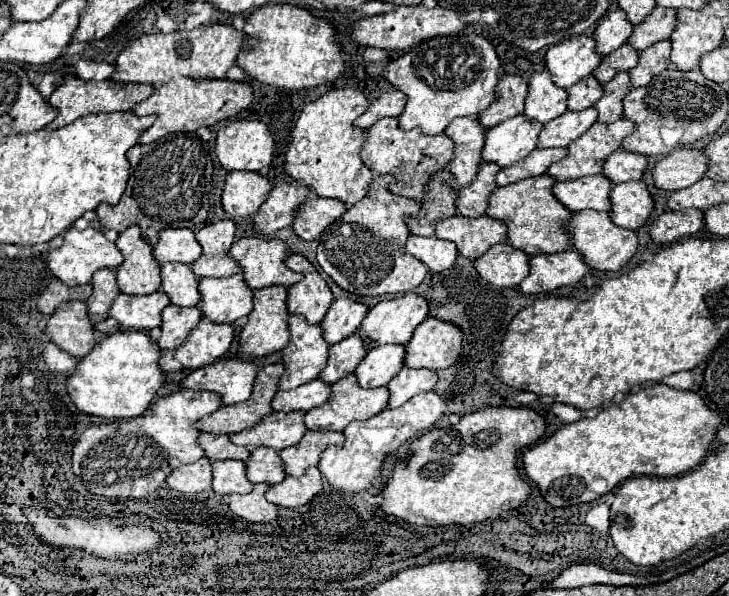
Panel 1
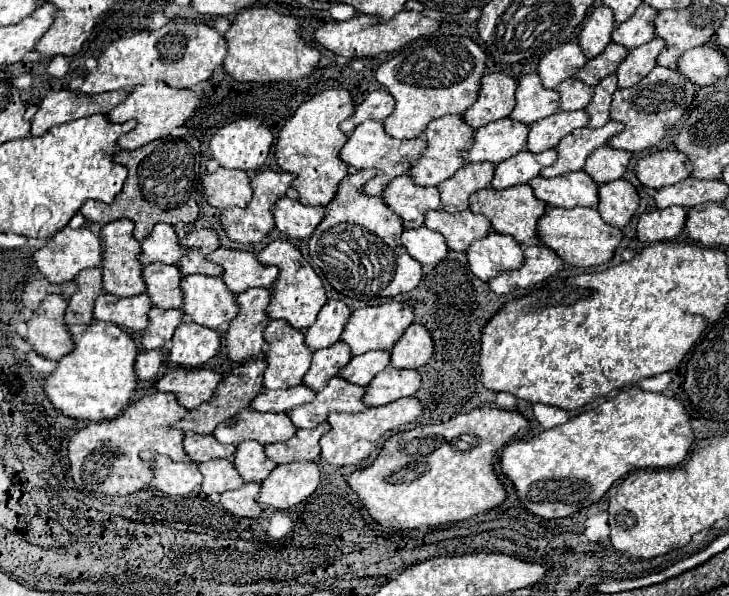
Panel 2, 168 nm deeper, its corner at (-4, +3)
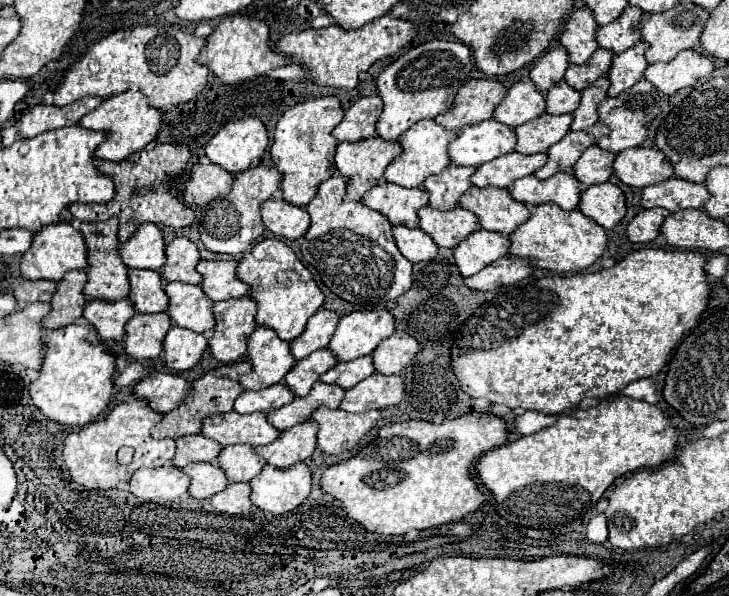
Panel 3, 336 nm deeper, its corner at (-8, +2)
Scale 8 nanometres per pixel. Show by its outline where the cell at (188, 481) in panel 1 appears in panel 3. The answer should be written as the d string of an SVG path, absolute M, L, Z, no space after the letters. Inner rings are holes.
M171 465L157 469L141 467L129 479L129 493L133 493L143 501L153 501L153 499L173 501L183 493L187 493L187 489L189 489L189 477L181 469Z

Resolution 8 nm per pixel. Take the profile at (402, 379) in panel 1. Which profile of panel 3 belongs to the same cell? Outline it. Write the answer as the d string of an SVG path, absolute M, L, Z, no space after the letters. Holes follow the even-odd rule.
M373 373L355 387L345 391L339 409L349 413L363 413L369 409L385 409L397 405L403 399L405 387L401 375L381 375Z

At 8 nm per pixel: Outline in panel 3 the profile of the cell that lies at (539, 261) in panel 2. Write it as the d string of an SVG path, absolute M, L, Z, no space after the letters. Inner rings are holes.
M501 257L489 267L481 269L477 275L463 279L469 289L475 291L493 291L497 287L513 285L525 277L529 277L533 271L531 265L525 265L525 261L519 261L515 257Z

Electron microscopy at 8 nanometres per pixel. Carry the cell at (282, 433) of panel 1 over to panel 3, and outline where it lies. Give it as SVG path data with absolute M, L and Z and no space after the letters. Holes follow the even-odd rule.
M235 411L209 415L203 421L201 435L215 439L223 447L233 443L247 443L247 445L269 445L279 437L279 431L267 423L265 413L249 413L241 415Z

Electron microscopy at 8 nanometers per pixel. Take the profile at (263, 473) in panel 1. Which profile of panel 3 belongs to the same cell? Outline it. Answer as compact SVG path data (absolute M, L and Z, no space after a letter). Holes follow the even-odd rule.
M231 445L221 449L217 465L225 471L229 481L235 483L235 481L251 481L261 471L265 461L263 457L255 455L253 447L249 445Z

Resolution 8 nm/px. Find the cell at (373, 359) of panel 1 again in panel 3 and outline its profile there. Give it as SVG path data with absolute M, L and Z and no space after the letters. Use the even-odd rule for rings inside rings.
M359 357L355 361L347 361L347 363L337 363L333 369L325 371L319 381L321 383L329 383L329 385L337 385L343 389L351 389L353 385L357 385L359 381L363 381L365 377L373 375L373 359L371 357Z

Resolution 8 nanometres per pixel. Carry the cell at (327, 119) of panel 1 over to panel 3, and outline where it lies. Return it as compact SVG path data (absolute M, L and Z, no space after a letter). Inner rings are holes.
M337 97L311 99L287 109L285 115L281 115L275 127L275 137L273 137L269 155L277 171L283 173L281 191L287 203L305 207L317 193L317 185L329 179L337 171L333 165L337 139L331 135L331 131L341 119L343 119L343 109Z

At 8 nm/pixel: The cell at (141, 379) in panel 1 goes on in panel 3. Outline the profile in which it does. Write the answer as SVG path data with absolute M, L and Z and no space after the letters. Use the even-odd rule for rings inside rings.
M75 321L67 327L53 329L43 337L43 363L39 369L39 377L31 381L29 395L31 403L43 411L43 415L55 423L83 427L91 421L97 421L109 409L111 393L113 393L113 375L115 375L115 355L107 353L103 345L95 345L95 331L85 321Z

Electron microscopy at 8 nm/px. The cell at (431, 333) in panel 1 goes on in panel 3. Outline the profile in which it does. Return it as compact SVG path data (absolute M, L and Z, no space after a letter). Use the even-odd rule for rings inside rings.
M395 331L373 351L371 357L375 371L381 375L397 375L415 359L417 351L419 343L413 337L403 331Z

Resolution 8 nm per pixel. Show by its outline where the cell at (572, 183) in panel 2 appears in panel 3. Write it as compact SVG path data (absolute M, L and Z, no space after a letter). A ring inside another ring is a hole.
M555 173L549 179L537 179L535 175L527 175L515 181L509 187L513 199L525 205L541 205L555 203L565 211L571 211L579 203L579 183L571 173Z

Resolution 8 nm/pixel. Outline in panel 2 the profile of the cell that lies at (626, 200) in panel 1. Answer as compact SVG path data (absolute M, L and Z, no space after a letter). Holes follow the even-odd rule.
M621 178L615 182L607 182L599 186L599 214L601 218L617 228L625 228L635 210L639 208L639 194L635 190L635 186L631 186L629 180Z

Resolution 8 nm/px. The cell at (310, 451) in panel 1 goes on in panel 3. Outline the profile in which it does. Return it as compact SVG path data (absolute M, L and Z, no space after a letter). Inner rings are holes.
M303 421L293 425L287 431L281 431L277 441L255 447L255 453L261 455L267 465L273 467L291 467L293 463L305 461L317 447L317 425L313 421Z

